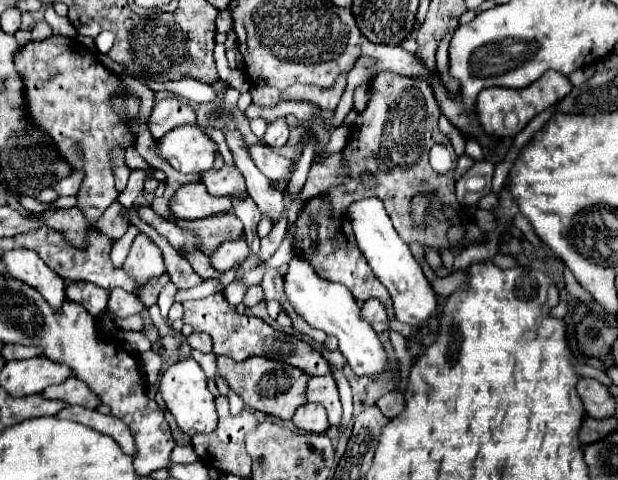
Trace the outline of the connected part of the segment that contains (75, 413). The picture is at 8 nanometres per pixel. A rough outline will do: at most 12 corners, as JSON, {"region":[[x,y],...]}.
{"region":[[65,406],[57,418],[107,434],[129,456],[135,444],[129,428],[111,414]]}

